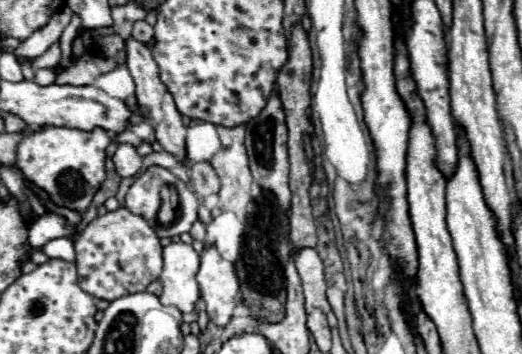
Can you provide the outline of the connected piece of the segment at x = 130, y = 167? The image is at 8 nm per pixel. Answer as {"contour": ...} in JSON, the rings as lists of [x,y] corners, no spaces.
{"contour":[[[118,144],[112,160],[114,160],[116,172],[118,172],[122,178],[136,176],[138,170],[140,170],[140,166],[142,166],[142,158],[138,156],[136,148],[130,146],[130,144]]]}

